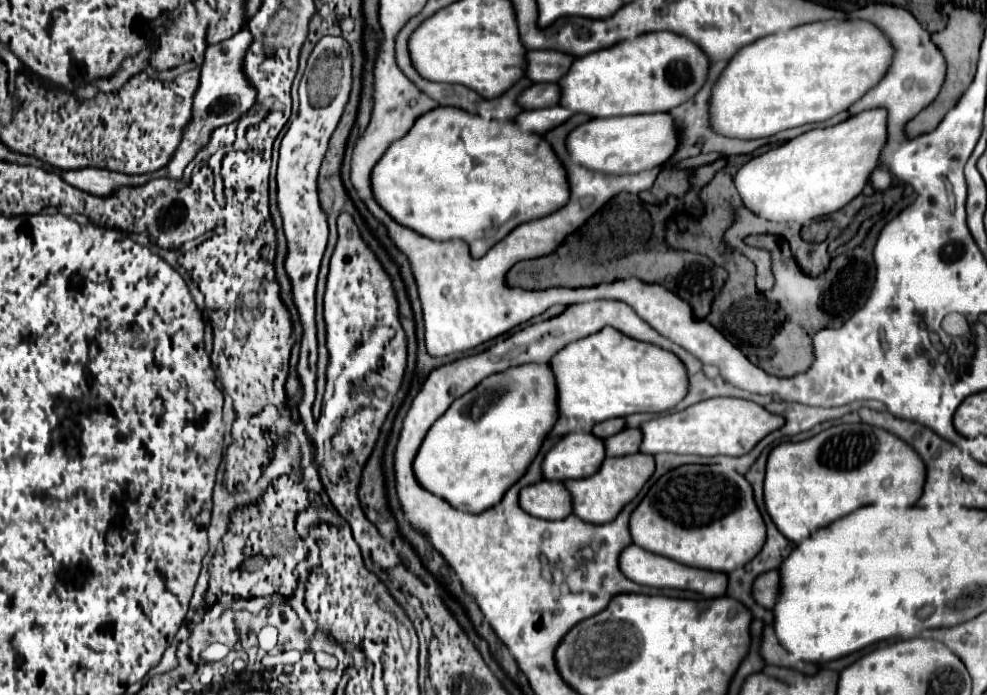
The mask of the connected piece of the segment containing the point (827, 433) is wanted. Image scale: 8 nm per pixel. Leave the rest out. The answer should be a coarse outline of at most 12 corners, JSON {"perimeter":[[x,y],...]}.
{"perimeter":[[863,423],[781,443],[765,509],[801,543],[865,505],[913,507],[925,465]]}

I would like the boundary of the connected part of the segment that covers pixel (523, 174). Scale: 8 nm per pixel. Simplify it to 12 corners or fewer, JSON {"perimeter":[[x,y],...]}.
{"perimeter":[[457,107],[371,171],[377,203],[481,259],[569,199],[541,135]]}

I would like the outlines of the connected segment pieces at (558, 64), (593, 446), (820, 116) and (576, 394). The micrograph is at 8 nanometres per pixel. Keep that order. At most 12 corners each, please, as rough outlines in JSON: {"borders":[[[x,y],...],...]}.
{"borders":[[[527,51],[525,77],[557,83],[575,57]],[[569,433],[541,463],[543,479],[593,475],[605,459],[603,441]],[[869,21],[737,51],[709,127],[771,137],[827,121],[891,65]],[[613,327],[549,361],[557,413],[599,423],[687,393],[673,353]]]}

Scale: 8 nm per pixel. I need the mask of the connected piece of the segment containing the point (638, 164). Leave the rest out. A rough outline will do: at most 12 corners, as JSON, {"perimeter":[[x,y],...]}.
{"perimeter":[[665,113],[591,119],[567,135],[609,175],[661,167],[677,147]]}

